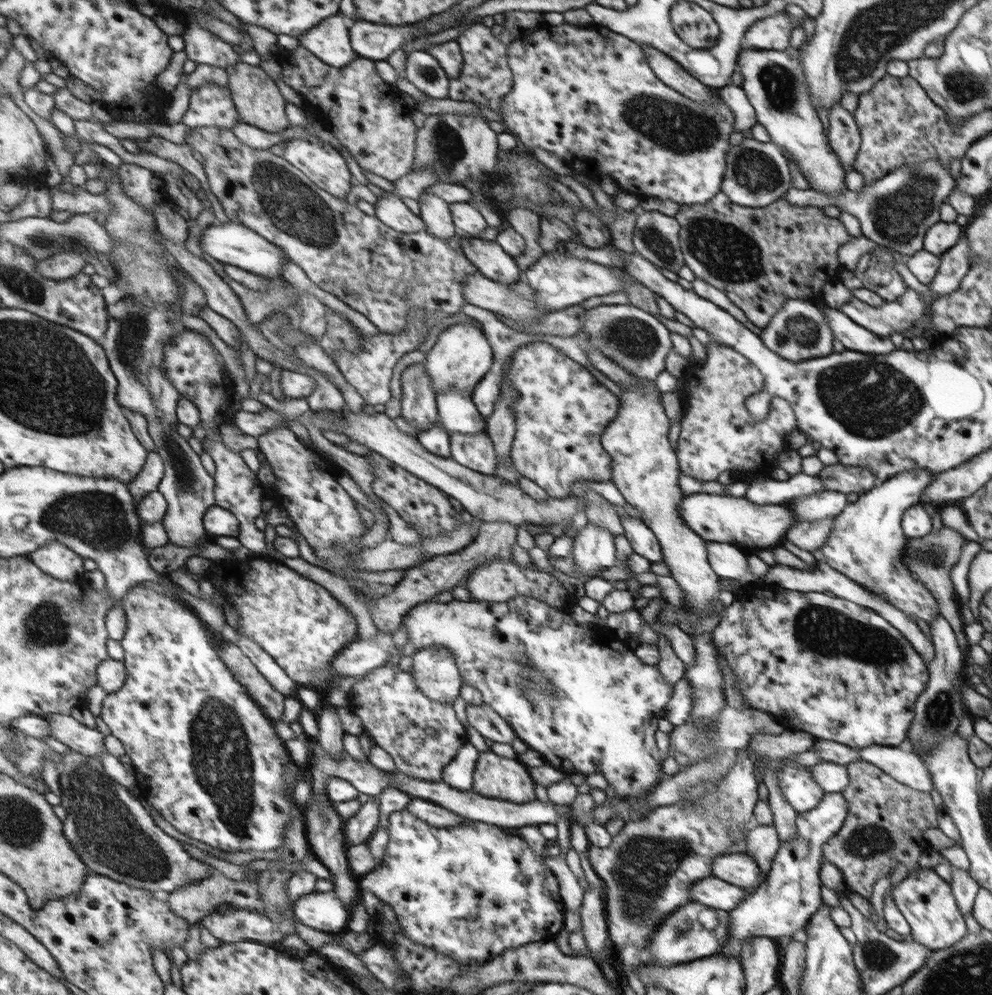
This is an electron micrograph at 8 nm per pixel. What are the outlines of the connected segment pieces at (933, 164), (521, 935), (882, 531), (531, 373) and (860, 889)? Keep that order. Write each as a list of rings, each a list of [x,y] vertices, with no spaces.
[[[922,160],[914,166],[900,166],[876,182],[865,184],[860,191],[845,190],[836,196],[826,196],[811,188],[797,190],[790,186],[781,197],[791,206],[835,207],[839,212],[849,212],[857,218],[861,236],[887,250],[910,257],[922,249],[925,232],[940,222],[939,207],[954,184],[947,167],[936,160]]]
[[[407,809],[394,812],[391,815],[389,823],[390,841],[383,859],[383,864],[371,872],[365,874],[359,879],[361,891],[370,890],[374,892],[384,903],[387,903],[394,910],[399,924],[403,926],[405,934],[427,948],[433,948],[449,955],[455,962],[463,962],[463,964],[485,964],[491,958],[501,956],[507,948],[521,948],[525,944],[537,943],[541,941],[553,941],[555,936],[561,930],[561,922],[564,919],[563,911],[561,911],[561,900],[555,900],[559,896],[558,880],[554,875],[553,869],[546,863],[545,856],[541,859],[533,852],[533,848],[525,842],[519,835],[508,833],[504,827],[492,825],[486,822],[465,821],[464,823],[450,827],[436,827],[418,816],[409,812]]]
[[[919,469],[913,471],[903,471],[897,473],[883,483],[878,482],[873,489],[867,493],[859,495],[856,502],[843,507],[843,510],[832,518],[832,527],[825,542],[820,546],[818,555],[833,570],[843,574],[862,586],[865,590],[876,594],[884,602],[897,607],[909,620],[924,620],[925,624],[930,624],[939,614],[938,602],[930,590],[917,580],[903,564],[903,552],[906,548],[906,537],[901,527],[903,514],[914,505],[920,504],[921,495],[933,482],[935,474],[927,473]]]
[[[540,339],[519,347],[514,354],[508,376],[510,385],[517,390],[512,409],[517,424],[516,440],[513,442],[512,458],[517,471],[523,476],[539,484],[550,497],[561,500],[570,495],[573,482],[585,481],[609,482],[611,460],[601,446],[600,438],[613,419],[618,416],[620,400],[615,398],[605,386],[597,384],[597,380],[581,368],[581,365],[569,359],[561,351]]]
[[[857,759],[847,763],[846,771],[848,785],[840,793],[845,799],[847,814],[839,832],[822,846],[822,858],[837,866],[849,891],[857,892],[867,899],[871,897],[871,888],[875,881],[892,873],[897,864],[903,864],[908,873],[921,868],[919,862],[921,854],[927,854],[932,850],[929,843],[923,839],[923,831],[938,825],[938,813],[929,793],[909,788],[893,780],[888,774],[868,762]]]

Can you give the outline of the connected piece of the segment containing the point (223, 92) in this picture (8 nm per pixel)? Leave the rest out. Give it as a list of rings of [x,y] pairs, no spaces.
[[[209,83],[191,90],[181,122],[193,129],[202,126],[231,129],[241,120],[231,90]]]

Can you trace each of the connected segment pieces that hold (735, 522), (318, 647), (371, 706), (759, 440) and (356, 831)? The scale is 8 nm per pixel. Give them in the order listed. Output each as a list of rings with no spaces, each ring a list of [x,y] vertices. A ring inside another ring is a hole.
[[[689,494],[680,504],[680,517],[685,524],[707,543],[723,542],[730,545],[769,548],[782,541],[786,530],[797,520],[786,504],[757,505],[745,498],[719,494]]]
[[[253,556],[242,561],[231,558],[214,563],[208,573],[193,575],[188,572],[188,574],[197,583],[209,579],[215,584],[217,591],[223,591],[228,602],[233,603],[238,611],[239,621],[236,628],[238,634],[256,640],[300,686],[313,686],[312,682],[318,672],[359,637],[358,620],[331,595],[327,588],[275,560],[262,556]]]
[[[383,665],[367,673],[356,682],[352,690],[351,711],[362,721],[365,732],[375,739],[377,745],[384,748],[397,764],[397,773],[403,773],[416,779],[439,782],[443,780],[443,770],[447,764],[460,752],[460,748],[469,743],[467,729],[459,722],[453,706],[447,703],[437,703],[429,699],[420,689],[411,671],[403,672],[396,665]]]
[[[710,341],[705,349],[704,362],[701,364],[690,362],[682,372],[684,407],[680,420],[681,430],[676,441],[681,474],[701,480],[701,482],[711,482],[716,481],[717,476],[725,470],[731,473],[743,472],[743,474],[757,472],[763,460],[769,460],[773,454],[777,454],[785,446],[783,436],[795,431],[796,416],[788,402],[782,398],[773,397],[770,401],[769,412],[763,420],[751,417],[743,406],[743,400],[763,388],[764,377],[760,370],[757,370],[749,359],[731,347]]]
[[[379,798],[367,801],[360,811],[349,819],[345,819],[347,848],[369,842],[378,829],[381,816]]]

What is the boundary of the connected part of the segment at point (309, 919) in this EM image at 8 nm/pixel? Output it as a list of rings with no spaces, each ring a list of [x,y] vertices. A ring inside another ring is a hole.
[[[316,891],[305,895],[295,904],[294,916],[303,924],[320,932],[343,932],[347,930],[351,915],[339,896],[335,891]]]

